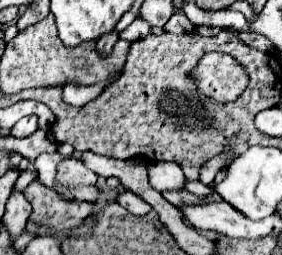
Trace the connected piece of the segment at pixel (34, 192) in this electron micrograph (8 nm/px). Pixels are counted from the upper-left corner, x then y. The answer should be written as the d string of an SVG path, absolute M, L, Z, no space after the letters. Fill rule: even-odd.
M33 180L25 190L27 200L33 206L31 222L51 228L55 232L69 232L83 224L93 214L95 202L79 202L63 198L55 188L47 188L39 180Z

